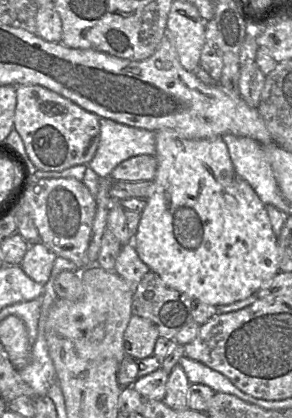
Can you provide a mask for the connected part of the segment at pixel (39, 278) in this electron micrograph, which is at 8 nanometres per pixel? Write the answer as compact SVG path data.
M41 241L30 244L20 263L21 269L32 280L44 285L51 274L57 255Z

